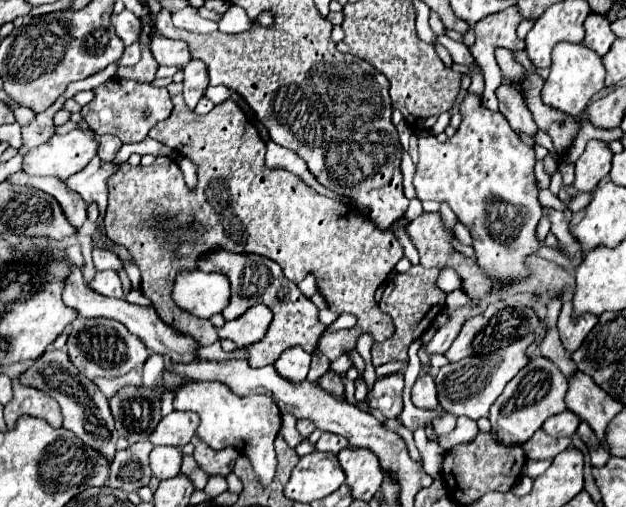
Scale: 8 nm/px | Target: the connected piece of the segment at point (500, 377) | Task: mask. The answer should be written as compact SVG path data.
M532 333L524 335L522 339L516 339L514 343L510 343L508 347L502 347L498 351L492 351L488 355L482 357L466 357L462 361L456 363L448 363L444 365L438 375L436 375L436 389L438 389L438 403L444 411L452 413L454 417L470 417L474 421L478 421L480 417L488 417L488 411L492 407L492 403L498 399L498 395L504 391L506 383L518 375L518 371L522 367L526 367L528 363L528 345L534 341L536 337Z

